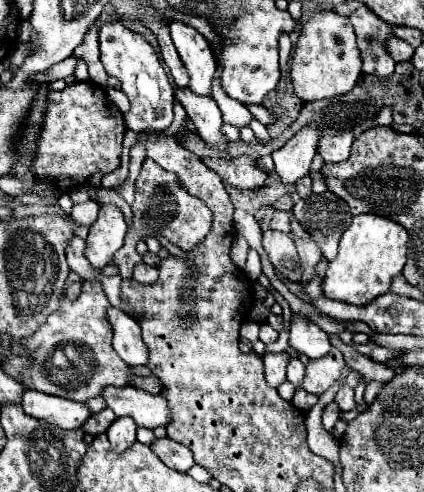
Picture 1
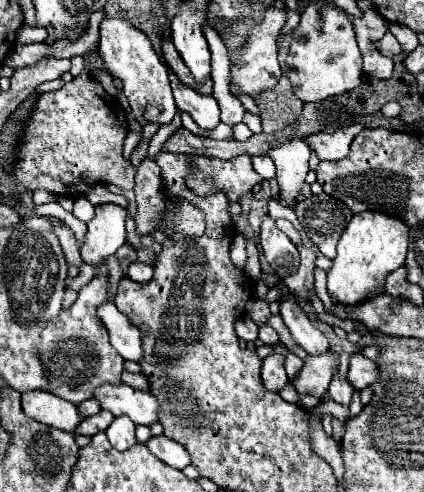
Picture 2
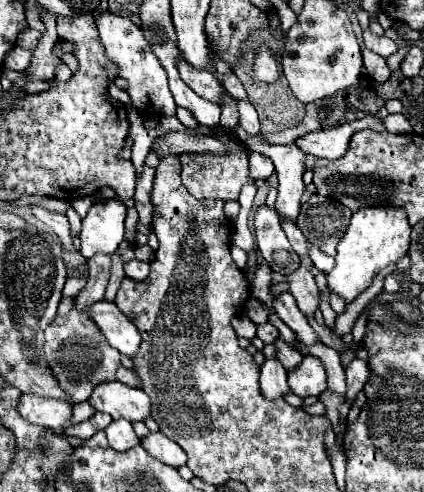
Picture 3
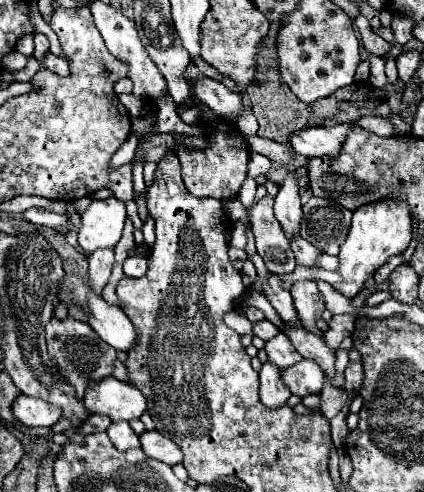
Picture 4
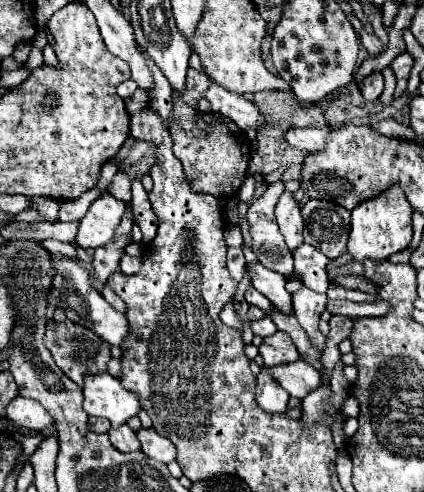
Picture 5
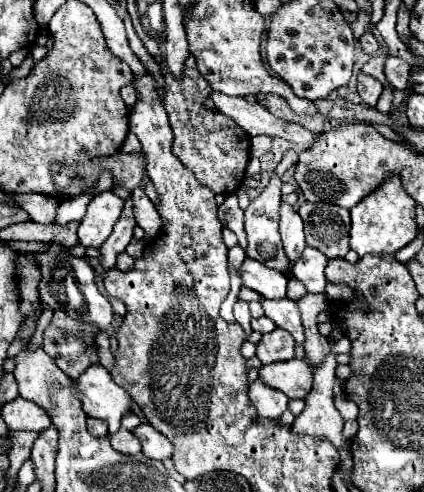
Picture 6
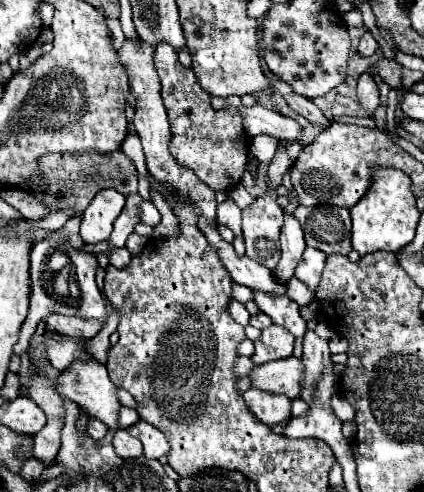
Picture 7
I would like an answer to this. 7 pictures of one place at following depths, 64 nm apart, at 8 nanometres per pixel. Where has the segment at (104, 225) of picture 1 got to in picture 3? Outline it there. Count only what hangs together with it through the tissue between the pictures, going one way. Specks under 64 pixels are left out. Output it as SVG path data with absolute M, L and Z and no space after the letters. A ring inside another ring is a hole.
M118 198L92 204L80 230L82 256L88 260L96 252L114 254L124 240L124 218L126 206Z

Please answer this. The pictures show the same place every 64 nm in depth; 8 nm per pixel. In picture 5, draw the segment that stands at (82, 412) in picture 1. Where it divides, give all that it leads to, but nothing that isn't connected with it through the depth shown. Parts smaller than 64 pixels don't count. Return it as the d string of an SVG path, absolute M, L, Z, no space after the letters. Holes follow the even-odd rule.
M16 396L6 406L6 418L16 426L28 428L34 432L42 432L54 422L54 418L44 410L44 406L40 406L40 402L32 398L22 398L22 396Z

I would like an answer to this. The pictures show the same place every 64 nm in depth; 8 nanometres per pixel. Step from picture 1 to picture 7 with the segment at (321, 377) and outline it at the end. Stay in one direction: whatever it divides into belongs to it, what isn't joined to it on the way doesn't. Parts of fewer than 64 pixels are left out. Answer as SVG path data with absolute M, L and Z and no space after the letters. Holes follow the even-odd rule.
M290 356L288 360L272 360L268 364L254 366L248 374L254 388L272 394L284 394L290 400L300 396L300 380L302 380L304 364L300 358Z

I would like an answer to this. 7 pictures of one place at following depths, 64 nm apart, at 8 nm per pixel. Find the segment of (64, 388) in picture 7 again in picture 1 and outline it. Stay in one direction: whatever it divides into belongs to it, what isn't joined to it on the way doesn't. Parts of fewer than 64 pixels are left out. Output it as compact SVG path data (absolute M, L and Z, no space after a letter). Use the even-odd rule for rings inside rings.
M128 386L128 388L104 388L104 392L100 396L104 398L106 406L114 410L116 416L130 416L138 426L156 428L156 426L166 426L168 420L170 420L168 402L160 394L154 396L154 394L148 394L148 392L138 390L134 386Z

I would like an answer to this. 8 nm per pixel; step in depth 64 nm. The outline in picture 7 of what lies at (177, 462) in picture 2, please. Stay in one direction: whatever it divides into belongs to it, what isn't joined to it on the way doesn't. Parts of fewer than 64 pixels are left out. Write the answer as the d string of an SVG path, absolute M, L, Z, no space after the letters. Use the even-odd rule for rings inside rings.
M138 420L126 432L142 442L146 458L160 458L160 456L166 456L168 450L170 450L170 444L168 444L166 436L162 436L154 426L150 426L144 420Z

